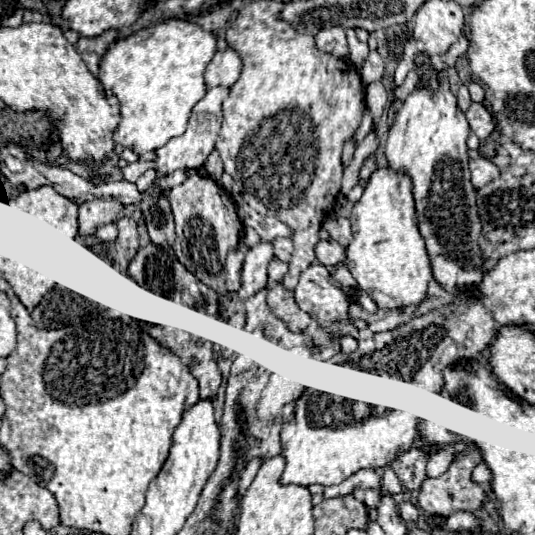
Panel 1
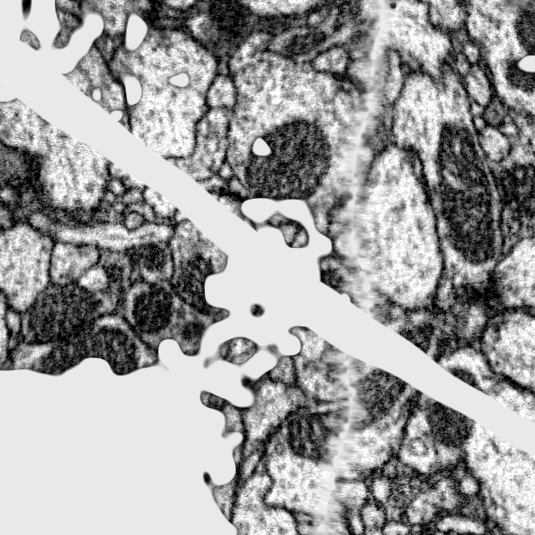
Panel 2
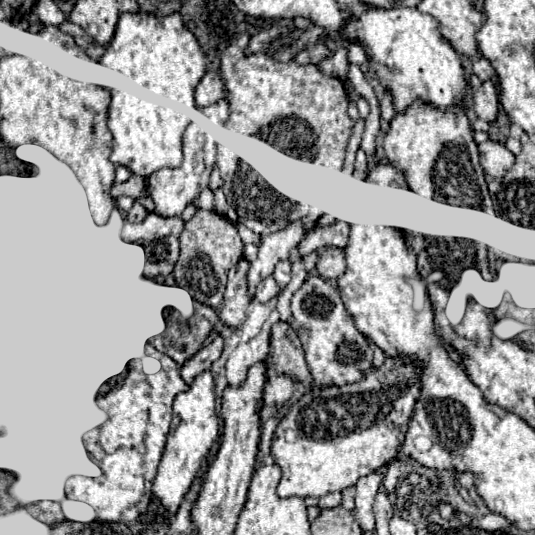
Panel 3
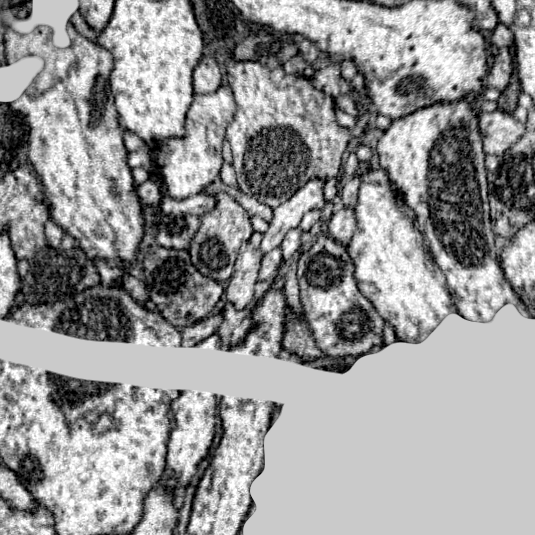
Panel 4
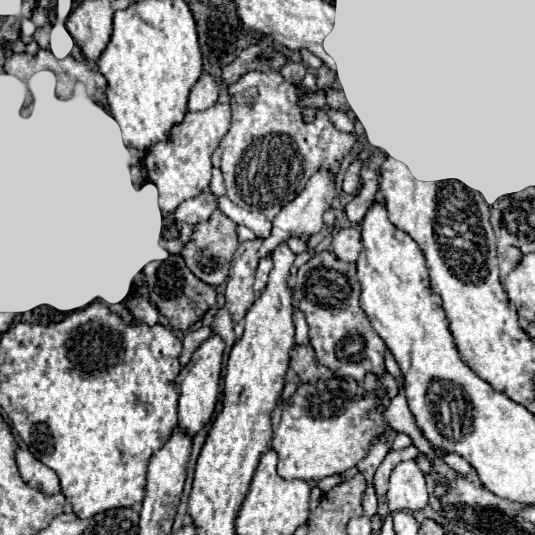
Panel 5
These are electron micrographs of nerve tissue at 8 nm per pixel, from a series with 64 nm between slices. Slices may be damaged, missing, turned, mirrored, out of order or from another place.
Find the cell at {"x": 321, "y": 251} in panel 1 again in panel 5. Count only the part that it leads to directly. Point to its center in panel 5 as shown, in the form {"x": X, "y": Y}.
{"x": 348, "y": 245}

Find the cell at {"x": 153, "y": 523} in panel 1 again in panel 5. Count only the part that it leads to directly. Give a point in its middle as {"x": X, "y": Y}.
{"x": 199, "y": 383}

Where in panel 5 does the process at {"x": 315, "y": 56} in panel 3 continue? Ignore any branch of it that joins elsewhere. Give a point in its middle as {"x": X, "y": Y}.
{"x": 294, "y": 72}

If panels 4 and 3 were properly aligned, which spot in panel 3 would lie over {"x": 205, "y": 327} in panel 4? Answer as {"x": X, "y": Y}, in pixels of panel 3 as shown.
{"x": 200, "y": 354}

